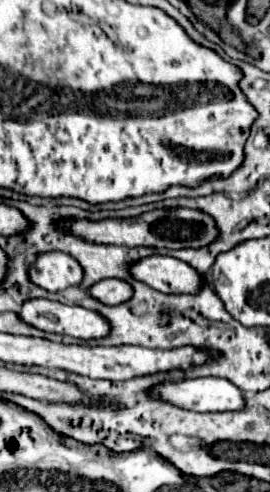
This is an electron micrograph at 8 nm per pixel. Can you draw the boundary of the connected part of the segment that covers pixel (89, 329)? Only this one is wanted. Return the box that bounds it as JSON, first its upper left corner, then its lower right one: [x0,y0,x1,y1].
[19,298,111,340]

